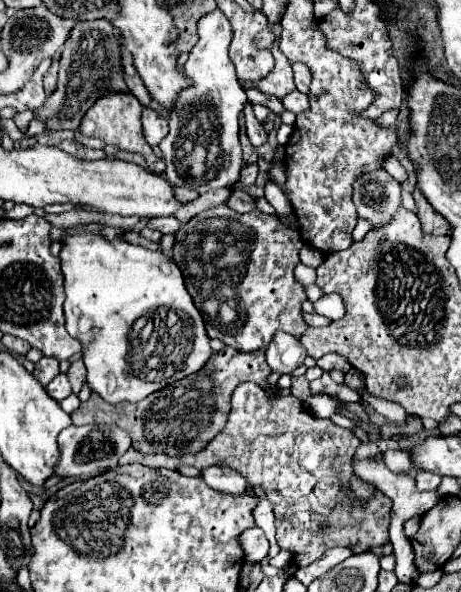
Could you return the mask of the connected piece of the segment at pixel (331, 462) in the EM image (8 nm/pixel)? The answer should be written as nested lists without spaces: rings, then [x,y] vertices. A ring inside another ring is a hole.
[[[241,383],[231,397],[225,429],[201,453],[181,457],[141,455],[131,447],[119,463],[141,463],[151,469],[179,469],[183,465],[203,469],[217,463],[237,469],[249,485],[261,483],[265,487],[267,499],[275,507],[277,545],[291,551],[295,563],[305,567],[329,547],[349,547],[353,553],[365,553],[389,543],[389,497],[377,491],[363,507],[351,505],[347,499],[347,481],[353,475],[351,463],[357,445],[359,439],[351,429],[337,427],[329,419],[311,417],[297,397],[271,401],[259,385]],[[319,523],[329,523],[327,531],[321,531]]]

